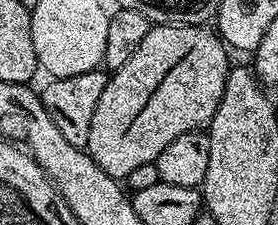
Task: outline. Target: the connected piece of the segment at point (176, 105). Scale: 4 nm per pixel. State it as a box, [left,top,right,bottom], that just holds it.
[85,25,232,178]

